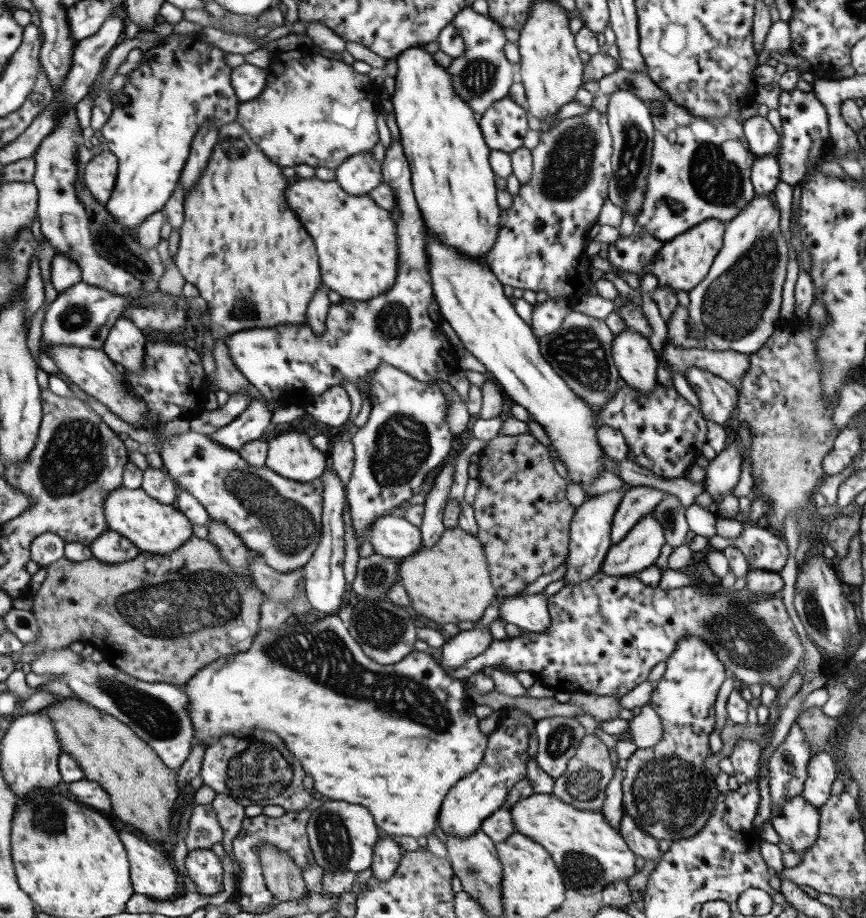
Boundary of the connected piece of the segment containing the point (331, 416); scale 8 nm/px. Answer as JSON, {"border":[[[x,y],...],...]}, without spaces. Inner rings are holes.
{"border":[[[335,384],[326,392],[315,395],[316,408],[308,408],[306,413],[310,414],[318,422],[326,426],[338,426],[343,428],[349,421],[351,404],[348,393],[341,384]]]}

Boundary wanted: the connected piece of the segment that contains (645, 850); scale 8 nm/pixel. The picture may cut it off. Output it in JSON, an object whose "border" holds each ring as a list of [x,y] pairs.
{"border":[[[624,809],[624,816],[622,816],[622,822],[619,825],[619,833],[623,836],[626,844],[632,849],[632,852],[636,853],[636,856],[641,856],[645,860],[654,860],[658,862],[662,856],[662,852],[658,848],[658,840],[649,835],[648,831],[643,831],[638,825],[634,824],[633,820],[626,814]]]}

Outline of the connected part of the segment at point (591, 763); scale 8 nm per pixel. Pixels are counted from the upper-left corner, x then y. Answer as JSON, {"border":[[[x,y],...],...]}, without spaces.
{"border":[[[588,734],[588,736],[584,736],[584,740],[582,740],[576,754],[567,762],[565,773],[555,779],[552,793],[574,808],[600,813],[600,809],[602,809],[602,805],[606,800],[608,783],[614,773],[610,750],[600,738]]]}

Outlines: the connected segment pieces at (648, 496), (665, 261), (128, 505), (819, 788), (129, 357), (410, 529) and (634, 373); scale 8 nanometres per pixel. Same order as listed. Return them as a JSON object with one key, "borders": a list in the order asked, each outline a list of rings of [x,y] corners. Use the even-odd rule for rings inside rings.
{"borders":[[[[633,486],[624,493],[614,513],[613,528],[610,533],[611,546],[620,543],[630,529],[644,516],[651,514],[654,507],[668,494],[668,492],[645,486]]],[[[704,220],[702,224],[696,224],[694,228],[690,228],[688,232],[680,234],[678,237],[674,238],[672,241],[662,242],[662,248],[656,253],[656,259],[644,267],[640,271],[640,276],[645,276],[646,274],[652,274],[658,278],[658,287],[670,287],[675,294],[679,290],[685,290],[688,292],[692,290],[704,277],[708,275],[710,268],[712,267],[713,261],[716,256],[720,253],[723,247],[723,237],[725,234],[725,224],[722,224],[720,220]]],[[[121,486],[113,490],[104,503],[104,514],[110,530],[118,531],[134,546],[149,554],[171,554],[193,535],[193,524],[185,514],[182,514],[174,505],[161,503],[148,496],[142,487],[130,490]]],[[[831,739],[822,752],[814,754],[808,761],[808,778],[805,780],[801,795],[816,810],[820,810],[830,796],[832,782],[836,780],[836,766],[832,759],[834,739]]],[[[122,315],[112,326],[102,350],[116,365],[132,372],[141,372],[145,365],[145,346],[144,333],[132,320]]],[[[392,514],[375,520],[368,540],[376,553],[400,560],[422,548],[421,530],[404,517]]],[[[625,329],[614,337],[611,351],[622,383],[640,392],[654,390],[660,364],[646,336]]]]}

